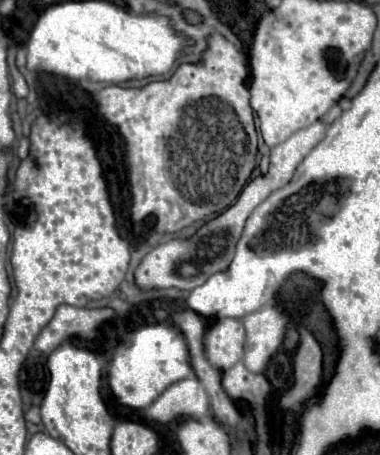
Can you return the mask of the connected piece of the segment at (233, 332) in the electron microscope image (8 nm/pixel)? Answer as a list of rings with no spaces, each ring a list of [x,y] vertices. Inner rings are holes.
[[[236,319],[216,321],[204,337],[204,353],[218,369],[228,369],[242,357],[244,327]]]

